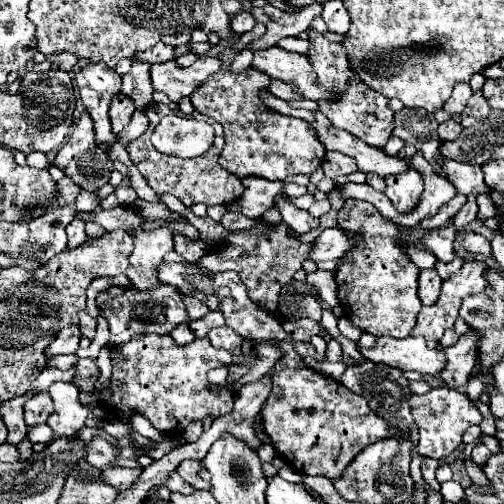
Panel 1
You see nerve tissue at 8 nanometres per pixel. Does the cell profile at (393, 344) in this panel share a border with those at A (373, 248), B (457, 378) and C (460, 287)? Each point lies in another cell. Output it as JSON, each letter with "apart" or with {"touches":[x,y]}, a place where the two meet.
{"A":{"touches":[393,337]},"B":{"touches":[444,363]},"C":{"touches":[425,341]}}

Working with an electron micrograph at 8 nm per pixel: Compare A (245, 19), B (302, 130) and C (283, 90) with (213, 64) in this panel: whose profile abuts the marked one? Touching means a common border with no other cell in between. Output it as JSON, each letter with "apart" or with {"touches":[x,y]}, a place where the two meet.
{"A":"apart","B":{"touches":[203,80]},"C":"apart"}

